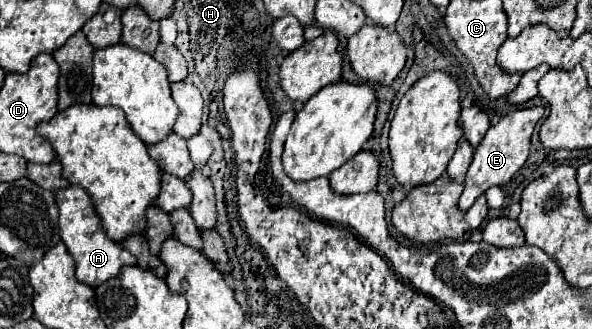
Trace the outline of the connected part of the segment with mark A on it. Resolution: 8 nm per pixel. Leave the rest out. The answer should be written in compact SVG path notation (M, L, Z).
M71 185L69 189L59 189L57 195L57 205L59 205L59 231L61 239L67 245L69 253L73 255L77 263L77 279L89 287L99 287L111 277L117 277L123 267L127 265L137 265L137 259L125 251L121 245L111 241L105 235L105 229L99 221L99 215L93 207L91 197L87 191L83 191L79 185Z

